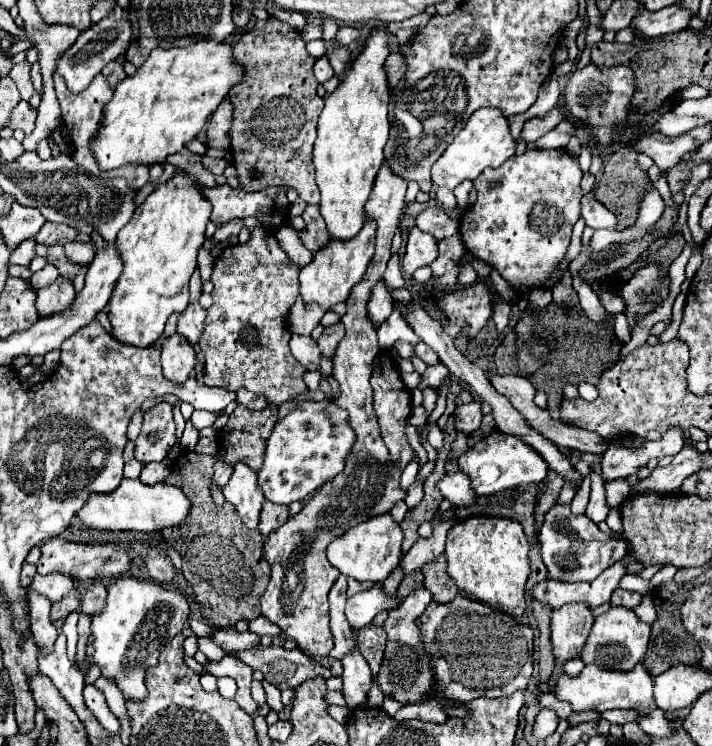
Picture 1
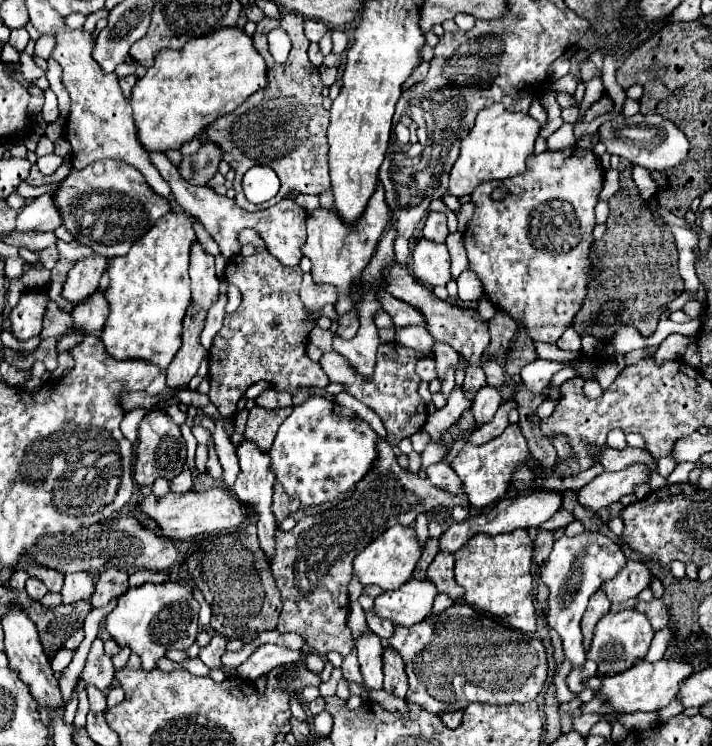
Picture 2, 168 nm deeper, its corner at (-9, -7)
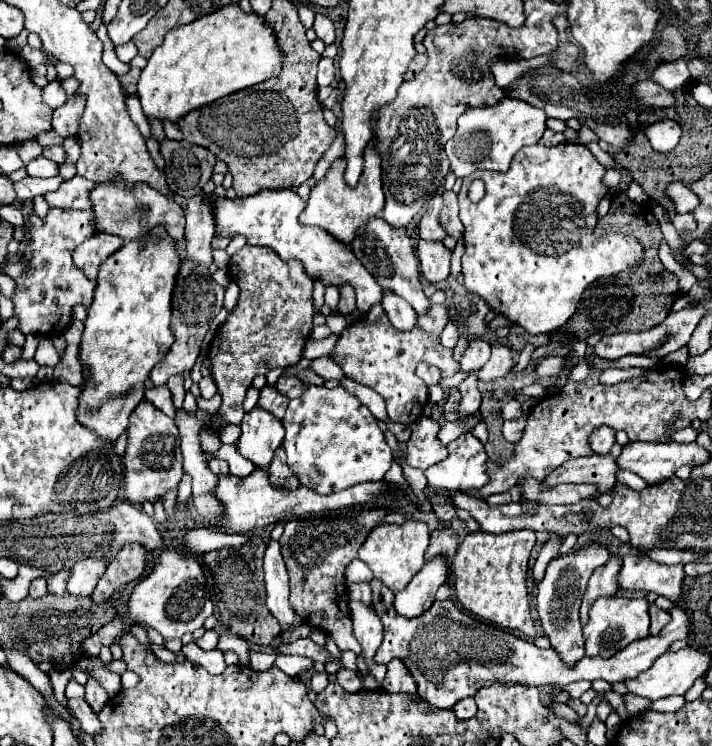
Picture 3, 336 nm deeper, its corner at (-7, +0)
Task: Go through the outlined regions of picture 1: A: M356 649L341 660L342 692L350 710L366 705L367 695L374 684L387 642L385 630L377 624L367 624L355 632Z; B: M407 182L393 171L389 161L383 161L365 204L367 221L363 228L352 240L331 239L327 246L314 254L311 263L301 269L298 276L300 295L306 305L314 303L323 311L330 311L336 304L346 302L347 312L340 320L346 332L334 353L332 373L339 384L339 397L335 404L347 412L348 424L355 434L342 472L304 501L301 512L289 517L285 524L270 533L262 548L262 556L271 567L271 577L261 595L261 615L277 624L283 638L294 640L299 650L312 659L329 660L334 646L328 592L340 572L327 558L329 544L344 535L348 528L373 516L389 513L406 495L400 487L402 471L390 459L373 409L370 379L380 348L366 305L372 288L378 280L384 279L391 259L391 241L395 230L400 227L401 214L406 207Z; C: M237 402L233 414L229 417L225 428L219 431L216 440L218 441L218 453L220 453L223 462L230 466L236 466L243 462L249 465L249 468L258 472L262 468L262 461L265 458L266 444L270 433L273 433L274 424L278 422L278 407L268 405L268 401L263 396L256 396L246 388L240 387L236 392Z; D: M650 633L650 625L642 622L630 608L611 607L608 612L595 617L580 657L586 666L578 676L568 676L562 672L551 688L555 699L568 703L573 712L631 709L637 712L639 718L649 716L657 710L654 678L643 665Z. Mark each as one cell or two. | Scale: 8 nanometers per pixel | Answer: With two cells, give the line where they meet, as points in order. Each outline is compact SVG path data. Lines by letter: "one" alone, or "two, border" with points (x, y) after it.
A: two, border (356, 648), (366, 661), (374, 674)
B: two, border (367, 220), (375, 225), (374, 251), (362, 278), (351, 289), (346, 301)
C: two, border (237, 405), (243, 405), (250, 409), (262, 409), (268, 405)
D: two, border (642, 663), (639, 662), (635, 667), (628, 670), (605, 669), (592, 663), (586, 665)

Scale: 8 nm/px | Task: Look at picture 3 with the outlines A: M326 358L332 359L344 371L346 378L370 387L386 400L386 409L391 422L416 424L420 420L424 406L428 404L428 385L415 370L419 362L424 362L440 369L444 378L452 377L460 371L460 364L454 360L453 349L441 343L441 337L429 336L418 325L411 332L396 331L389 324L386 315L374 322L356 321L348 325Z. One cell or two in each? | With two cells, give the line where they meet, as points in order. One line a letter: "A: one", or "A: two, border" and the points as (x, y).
A: one

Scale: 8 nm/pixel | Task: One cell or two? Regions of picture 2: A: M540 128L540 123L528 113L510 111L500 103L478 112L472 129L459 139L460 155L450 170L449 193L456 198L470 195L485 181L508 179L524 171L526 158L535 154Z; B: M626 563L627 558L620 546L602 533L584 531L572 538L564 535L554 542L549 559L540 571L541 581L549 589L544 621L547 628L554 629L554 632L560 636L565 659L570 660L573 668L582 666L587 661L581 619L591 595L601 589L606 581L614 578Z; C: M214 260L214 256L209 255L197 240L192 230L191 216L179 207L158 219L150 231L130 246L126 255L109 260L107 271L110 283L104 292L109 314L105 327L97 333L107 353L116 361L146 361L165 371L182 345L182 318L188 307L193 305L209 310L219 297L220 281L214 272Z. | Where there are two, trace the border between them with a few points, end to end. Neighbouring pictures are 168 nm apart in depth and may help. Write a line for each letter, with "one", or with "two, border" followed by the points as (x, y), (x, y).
A: one
B: one
C: two, border (196, 240), (189, 247), (188, 262), (190, 302), (192, 304)

